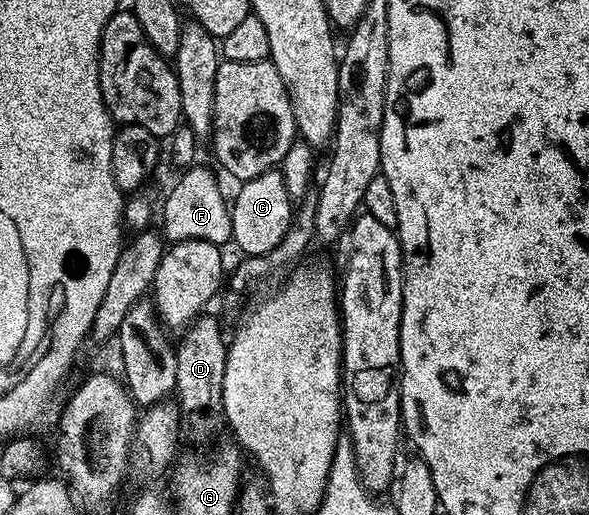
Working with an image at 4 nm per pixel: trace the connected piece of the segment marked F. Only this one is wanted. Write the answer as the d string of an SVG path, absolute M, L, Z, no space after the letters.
M201 164L183 169L179 174L182 175L166 194L166 203L160 206L160 230L165 241L173 244L184 240L208 240L212 244L225 247L232 239L231 203L222 195L222 186L218 183L217 176Z

